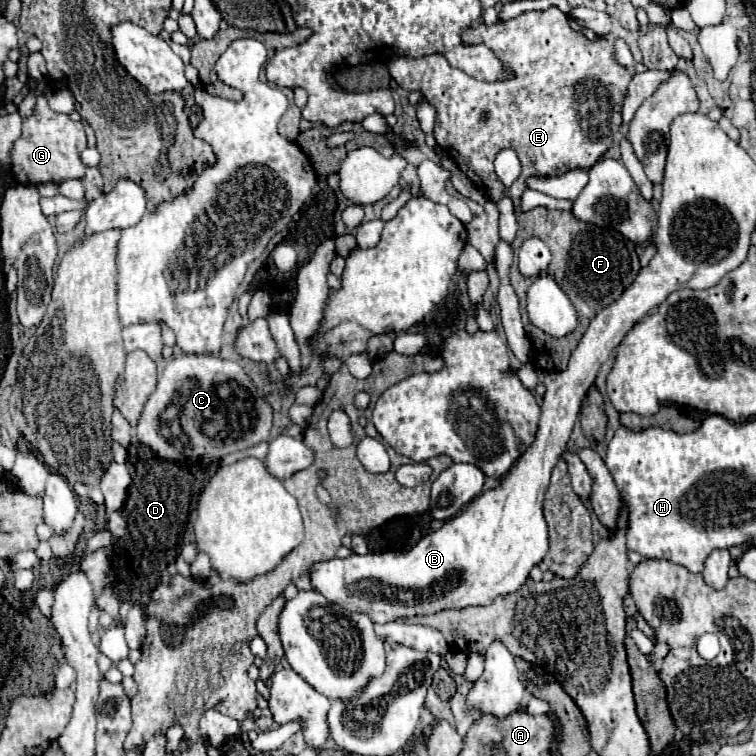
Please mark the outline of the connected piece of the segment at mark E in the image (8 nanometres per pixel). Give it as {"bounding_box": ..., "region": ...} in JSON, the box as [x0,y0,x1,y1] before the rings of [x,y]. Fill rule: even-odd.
{"bounding_box":[389,6,631,214],"region":[[[557,6],[547,10],[531,10],[521,12],[513,20],[497,20],[495,24],[479,24],[473,26],[463,34],[463,42],[479,44],[483,42],[495,56],[513,72],[513,78],[499,80],[499,82],[485,82],[475,80],[473,76],[465,74],[463,70],[451,68],[443,54],[431,54],[421,58],[405,58],[395,56],[389,62],[389,72],[393,80],[403,90],[419,90],[427,102],[431,102],[437,110],[435,118],[435,140],[437,144],[453,158],[457,168],[481,190],[491,198],[491,202],[509,196],[513,200],[513,208],[519,214],[521,194],[527,190],[527,178],[549,178],[559,176],[569,170],[581,168],[589,170],[601,156],[613,146],[613,136],[619,132],[621,126],[621,106],[627,94],[627,86],[631,82],[629,72],[613,58],[613,46],[593,32],[587,32],[567,14],[563,14]],[[501,148],[513,148],[519,154],[523,164],[521,176],[505,188],[493,170],[495,154]]]}

